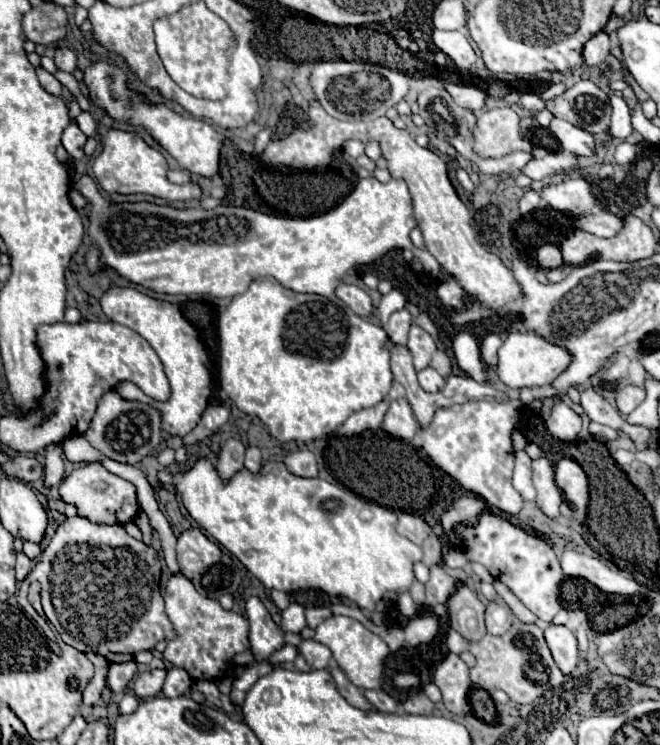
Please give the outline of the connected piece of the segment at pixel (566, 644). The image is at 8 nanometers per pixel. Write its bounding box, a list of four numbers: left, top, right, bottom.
[545,626,579,676]

